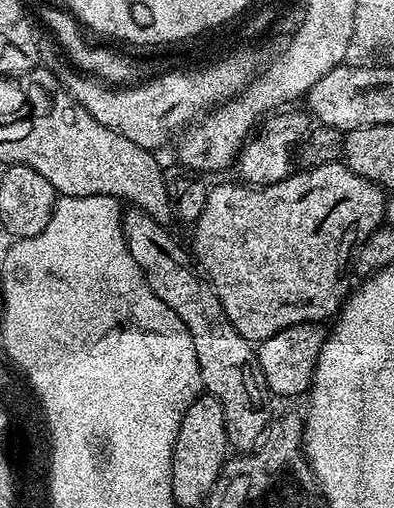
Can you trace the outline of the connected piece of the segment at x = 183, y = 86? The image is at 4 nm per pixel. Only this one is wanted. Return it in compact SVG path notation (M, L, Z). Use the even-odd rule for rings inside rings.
M216 59L190 73L168 72L132 87L114 87L92 76L82 75L65 63L52 66L51 72L100 125L123 135L123 139L131 139L131 143L139 147L157 151L160 145L167 144L169 140L172 142L182 130L205 117L214 107L244 93L245 87L239 87L237 71L225 73L223 67L212 67L217 67Z

